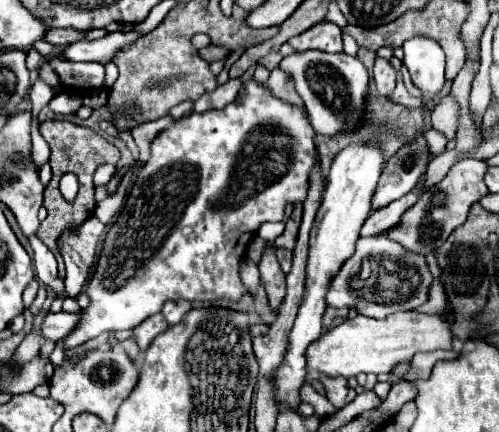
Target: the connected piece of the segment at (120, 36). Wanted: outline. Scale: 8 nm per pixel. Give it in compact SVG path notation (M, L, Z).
M136 30L110 32L98 40L78 40L74 44L66 46L62 52L66 52L66 56L70 56L70 60L108 64L116 56L116 52L120 52L128 44L134 44L138 38L142 38L142 34Z

